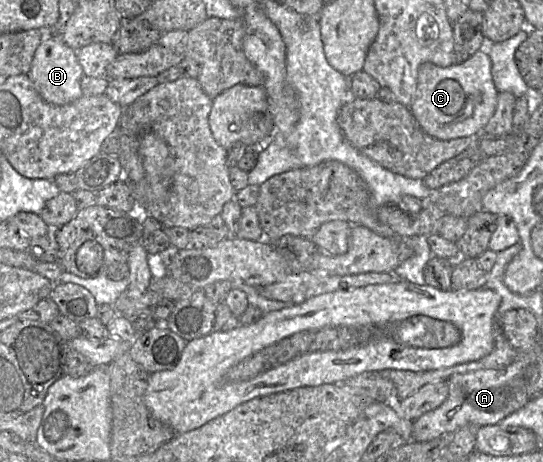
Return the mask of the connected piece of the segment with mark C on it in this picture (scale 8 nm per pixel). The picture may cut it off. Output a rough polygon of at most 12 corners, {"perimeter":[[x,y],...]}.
{"perimeter":[[486,48],[422,63],[409,105],[439,140],[480,135],[497,106]]}

